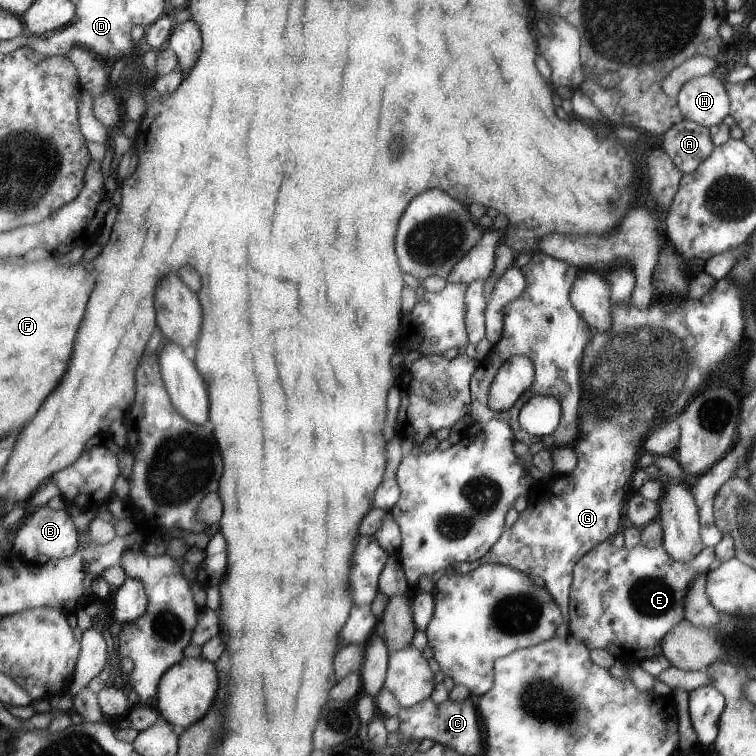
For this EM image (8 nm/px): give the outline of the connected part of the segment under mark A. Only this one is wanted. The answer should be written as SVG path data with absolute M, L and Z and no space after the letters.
M686 118L665 132L662 144L682 174L696 171L716 148L709 128Z

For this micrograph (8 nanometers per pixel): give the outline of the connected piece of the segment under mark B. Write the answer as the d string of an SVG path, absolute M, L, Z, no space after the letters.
M43 505L36 512L30 514L24 520L24 524L20 526L13 543L13 553L16 560L35 562L36 556L44 556L44 554L51 559L64 559L73 555L78 547L79 534L68 507L62 510L53 510L48 505Z

